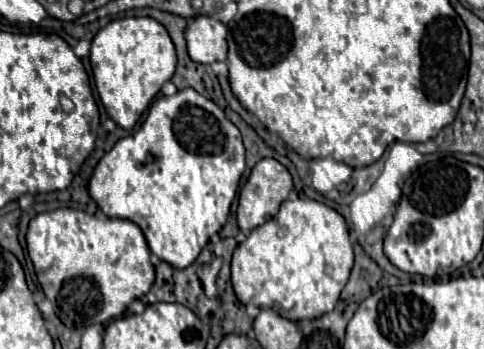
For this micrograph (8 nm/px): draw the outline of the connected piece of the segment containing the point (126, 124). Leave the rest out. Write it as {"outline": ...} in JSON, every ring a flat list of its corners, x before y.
{"outline":[[151,17,115,19,91,43,91,69,97,93,109,117,123,129,131,129,141,119,163,83,173,77,175,65,175,45,167,29]]}

